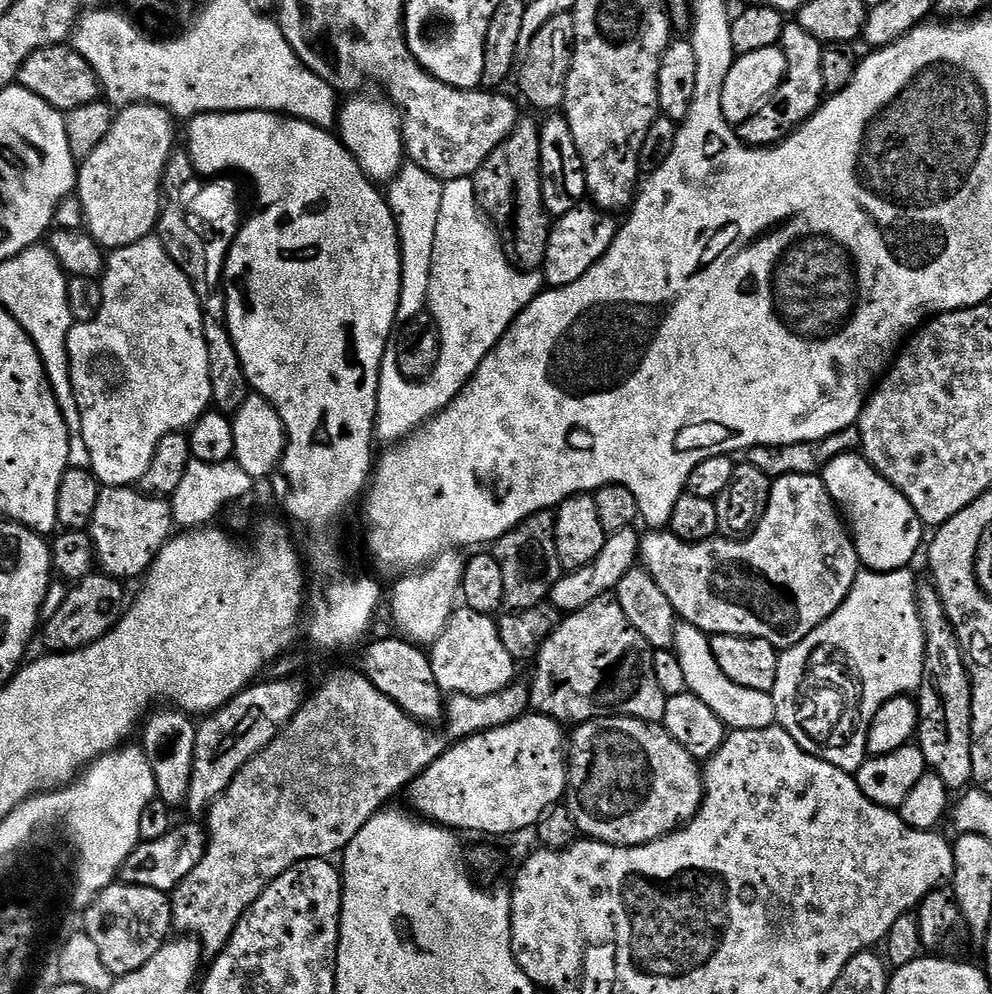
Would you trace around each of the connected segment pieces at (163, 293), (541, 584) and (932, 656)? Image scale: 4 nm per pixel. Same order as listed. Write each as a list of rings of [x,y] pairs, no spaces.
[[[159,238],[109,251],[100,289],[100,313],[90,322],[73,323],[68,335],[68,357],[82,414],[82,438],[86,438],[86,450],[90,450],[90,471],[103,487],[126,488],[139,485],[146,470],[150,470],[158,442],[166,434],[191,429],[193,422],[209,411],[212,387],[204,315],[187,274],[166,254]]]
[[[551,511],[536,512],[526,518],[502,539],[495,541],[494,555],[498,566],[502,566],[502,590],[507,611],[530,610],[530,606],[545,603],[562,575],[555,515]]]
[[[921,583],[917,587],[916,605],[920,611],[920,621],[924,627],[924,685],[918,692],[918,746],[924,755],[925,765],[931,771],[936,772],[938,778],[942,778],[942,782],[946,782],[946,786],[950,790],[964,787],[964,789],[967,789],[972,784],[972,679],[968,677],[968,665],[964,663],[964,653],[960,650],[960,643],[956,637],[956,631],[952,629],[952,623],[948,620],[948,614],[944,609],[942,598],[936,593],[936,589],[931,583]]]

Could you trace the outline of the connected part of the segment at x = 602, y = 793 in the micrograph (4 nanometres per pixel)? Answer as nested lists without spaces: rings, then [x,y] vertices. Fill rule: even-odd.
[[[601,714],[592,720],[585,720],[583,724],[577,724],[571,729],[570,739],[566,744],[566,755],[568,758],[568,790],[566,793],[566,807],[576,823],[577,833],[593,840],[600,840],[604,844],[618,844],[625,848],[633,848],[636,844],[648,844],[651,840],[659,840],[661,836],[676,831],[685,822],[692,819],[700,810],[700,804],[704,800],[704,777],[701,765],[689,752],[660,724],[648,724],[645,720],[635,720],[633,716],[623,714]]]

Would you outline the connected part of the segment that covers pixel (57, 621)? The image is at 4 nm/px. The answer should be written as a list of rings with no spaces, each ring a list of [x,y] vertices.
[[[93,574],[84,576],[75,581],[72,588],[64,596],[64,601],[52,612],[52,617],[45,619],[42,624],[42,636],[49,644],[53,653],[70,652],[74,648],[84,648],[98,638],[105,636],[111,628],[115,627],[125,607],[125,585],[113,576]]]

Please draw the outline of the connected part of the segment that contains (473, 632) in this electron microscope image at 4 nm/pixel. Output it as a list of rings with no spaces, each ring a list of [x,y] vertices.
[[[460,606],[453,611],[448,625],[430,645],[434,678],[441,690],[462,696],[493,696],[517,679],[517,661],[502,646],[498,623],[492,616]]]

